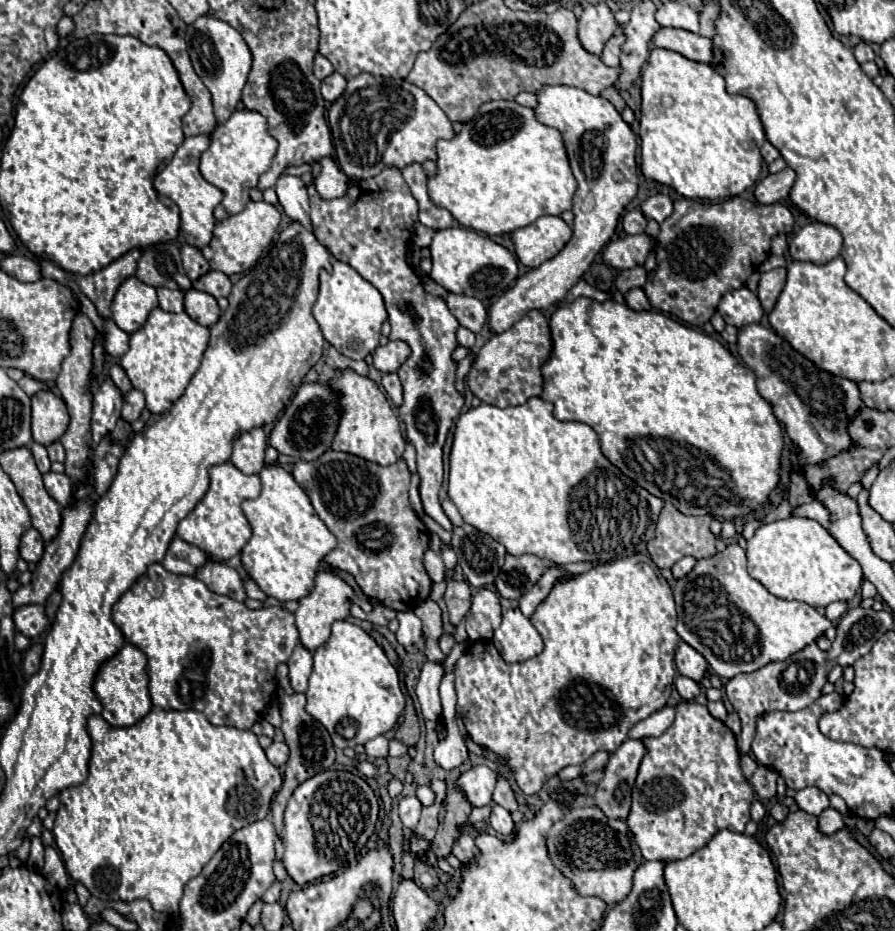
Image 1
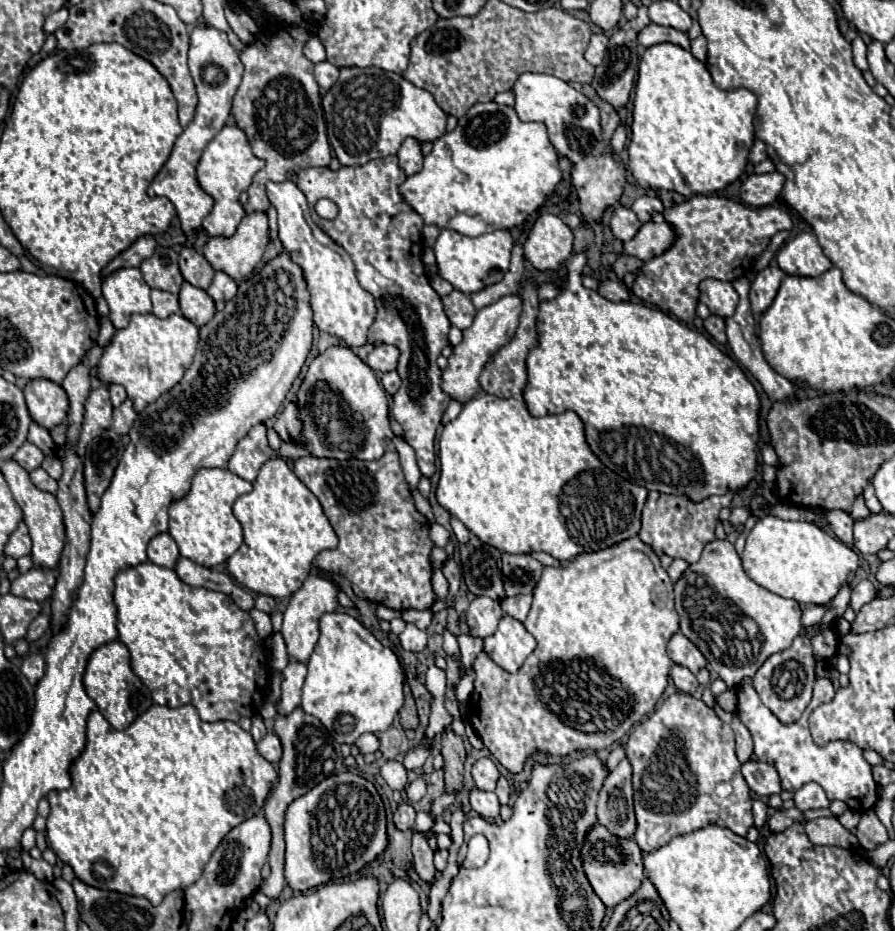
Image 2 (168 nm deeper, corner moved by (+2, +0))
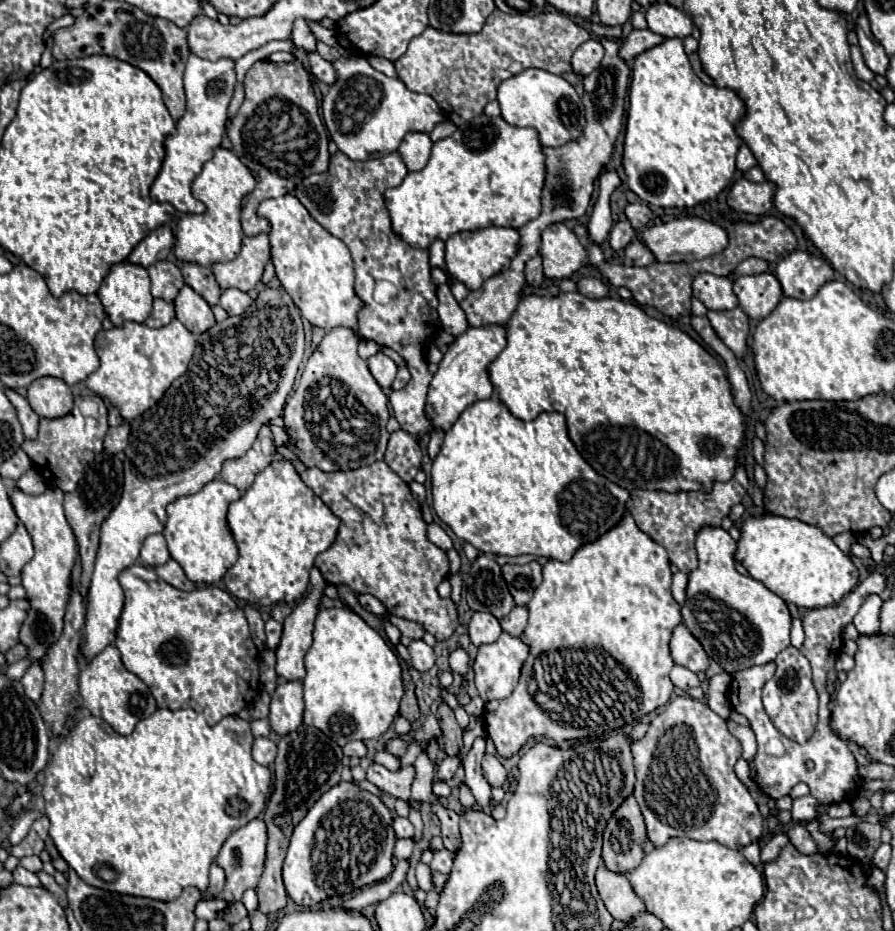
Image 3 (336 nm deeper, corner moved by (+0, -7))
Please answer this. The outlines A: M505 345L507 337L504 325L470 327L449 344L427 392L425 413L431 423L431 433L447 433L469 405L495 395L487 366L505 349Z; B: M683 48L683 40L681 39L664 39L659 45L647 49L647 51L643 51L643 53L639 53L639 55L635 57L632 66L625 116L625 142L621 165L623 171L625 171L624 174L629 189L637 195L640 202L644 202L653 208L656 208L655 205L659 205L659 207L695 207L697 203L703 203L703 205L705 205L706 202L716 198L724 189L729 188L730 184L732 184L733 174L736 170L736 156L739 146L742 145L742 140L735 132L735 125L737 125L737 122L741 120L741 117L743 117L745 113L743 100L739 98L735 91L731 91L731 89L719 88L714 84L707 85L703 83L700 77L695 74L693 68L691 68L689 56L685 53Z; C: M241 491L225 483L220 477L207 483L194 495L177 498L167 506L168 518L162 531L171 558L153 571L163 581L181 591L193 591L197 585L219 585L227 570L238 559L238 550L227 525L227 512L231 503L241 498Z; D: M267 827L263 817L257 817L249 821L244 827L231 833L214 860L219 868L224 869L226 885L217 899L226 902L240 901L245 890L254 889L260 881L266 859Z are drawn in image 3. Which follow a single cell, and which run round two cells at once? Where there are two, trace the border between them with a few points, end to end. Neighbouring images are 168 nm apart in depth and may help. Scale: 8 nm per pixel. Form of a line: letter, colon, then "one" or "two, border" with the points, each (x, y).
A: one
B: one
C: two, border (171, 558), (183, 572), (196, 585)
D: one

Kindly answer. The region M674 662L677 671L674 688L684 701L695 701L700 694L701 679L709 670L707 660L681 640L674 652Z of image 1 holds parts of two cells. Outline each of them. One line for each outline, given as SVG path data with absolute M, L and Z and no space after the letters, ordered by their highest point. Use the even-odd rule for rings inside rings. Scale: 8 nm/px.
M682 640L674 652L674 662L678 675L687 676L697 683L701 683L701 679L709 670L708 662L703 655Z
M676 675L674 679L674 688L679 692L684 701L695 701L700 694L700 683L687 678L687 676Z

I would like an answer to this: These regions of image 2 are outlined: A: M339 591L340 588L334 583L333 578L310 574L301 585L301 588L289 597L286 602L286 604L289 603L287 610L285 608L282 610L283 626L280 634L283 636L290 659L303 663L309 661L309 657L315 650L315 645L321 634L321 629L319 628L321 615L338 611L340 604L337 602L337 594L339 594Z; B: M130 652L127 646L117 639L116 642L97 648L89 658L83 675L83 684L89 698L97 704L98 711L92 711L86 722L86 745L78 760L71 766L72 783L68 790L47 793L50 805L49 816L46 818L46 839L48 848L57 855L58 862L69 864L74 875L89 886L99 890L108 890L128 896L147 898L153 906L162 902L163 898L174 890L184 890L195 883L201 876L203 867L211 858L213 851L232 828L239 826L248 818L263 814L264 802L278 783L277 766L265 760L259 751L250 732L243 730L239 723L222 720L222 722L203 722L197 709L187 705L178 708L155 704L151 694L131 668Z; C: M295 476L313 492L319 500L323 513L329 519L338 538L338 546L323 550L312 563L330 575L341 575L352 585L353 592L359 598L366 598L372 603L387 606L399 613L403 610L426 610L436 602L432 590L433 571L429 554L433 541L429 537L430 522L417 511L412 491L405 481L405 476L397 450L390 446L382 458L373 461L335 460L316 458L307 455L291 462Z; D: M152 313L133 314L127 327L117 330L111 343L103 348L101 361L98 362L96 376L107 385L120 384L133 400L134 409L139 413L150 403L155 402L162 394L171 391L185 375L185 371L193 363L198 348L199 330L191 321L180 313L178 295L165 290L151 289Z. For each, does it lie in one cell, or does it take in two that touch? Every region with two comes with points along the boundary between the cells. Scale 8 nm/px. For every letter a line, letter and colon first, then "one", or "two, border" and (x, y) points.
A: one
B: two, border (154, 703), (123, 729), (113, 727), (98, 710)
C: one
D: two, border (152, 313), (158, 317), (179, 313)

